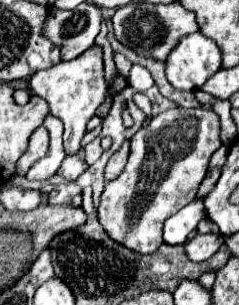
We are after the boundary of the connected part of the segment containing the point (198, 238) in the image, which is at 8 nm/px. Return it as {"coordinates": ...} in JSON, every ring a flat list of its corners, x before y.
{"coordinates":[[197,233,193,239,183,243,187,257,197,263,209,259,221,245,223,245,223,235,217,235,217,233,207,233,207,235]]}

